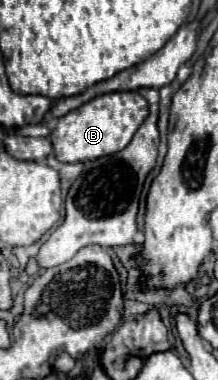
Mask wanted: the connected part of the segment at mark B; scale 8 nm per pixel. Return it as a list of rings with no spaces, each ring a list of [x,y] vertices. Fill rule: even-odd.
[[[117,91],[99,95],[75,111],[63,115],[55,129],[49,133],[53,143],[55,157],[63,163],[77,163],[77,161],[93,161],[105,155],[113,155],[127,147],[137,127],[149,115],[147,101],[137,91]]]

